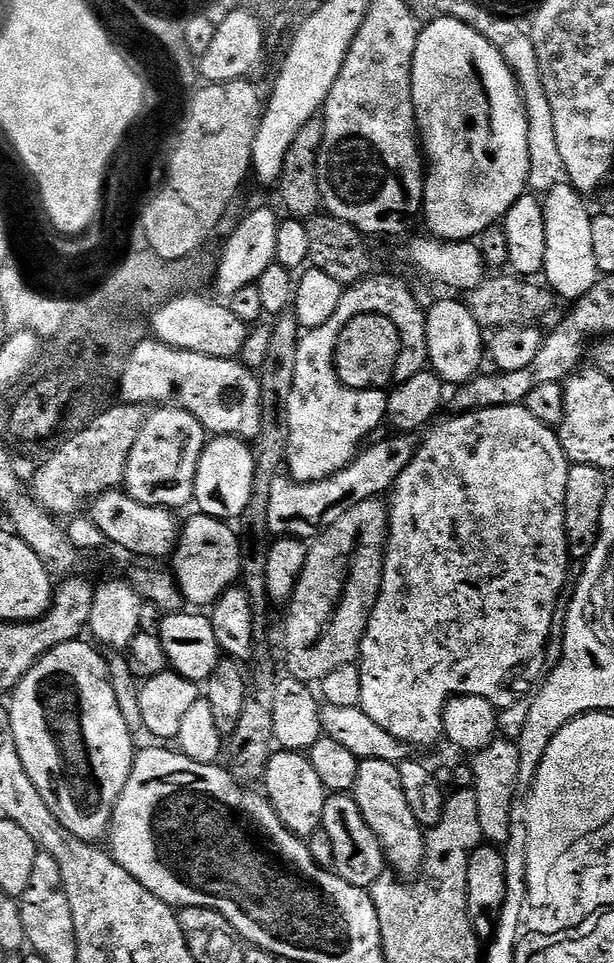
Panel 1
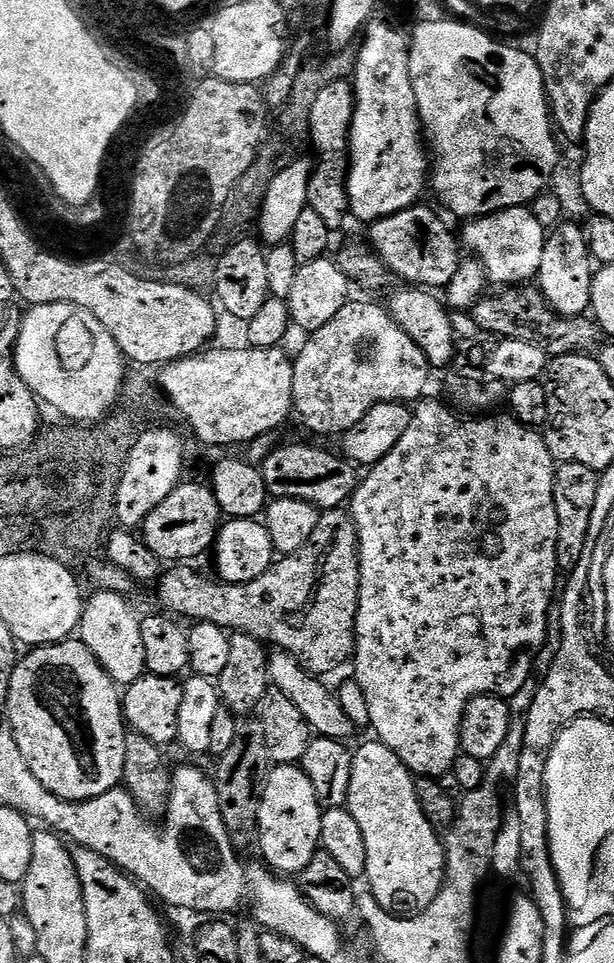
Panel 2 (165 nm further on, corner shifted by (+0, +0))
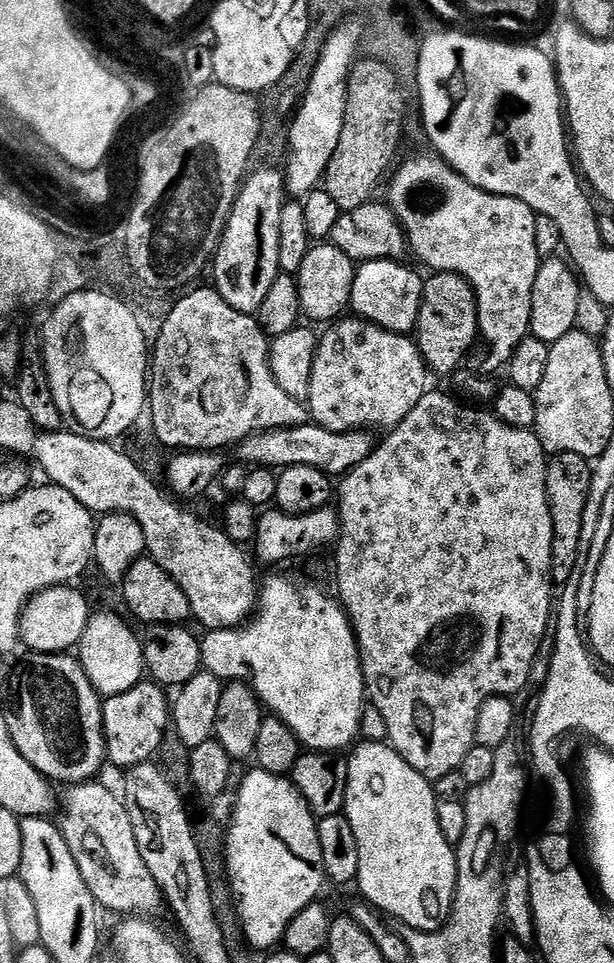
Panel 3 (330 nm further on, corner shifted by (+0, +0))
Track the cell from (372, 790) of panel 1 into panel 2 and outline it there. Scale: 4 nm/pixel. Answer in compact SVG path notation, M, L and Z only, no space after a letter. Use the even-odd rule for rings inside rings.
M371 742L358 747L352 754L350 770L350 794L347 809L354 814L354 822L362 829L362 838L366 838L366 870L364 876L368 884L367 891L386 911L393 916L419 916L438 898L444 885L444 846L441 833L435 832L418 806L416 780L412 771L400 761L398 754L385 744Z

